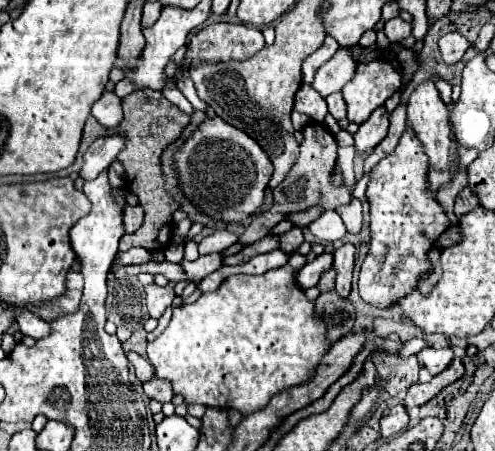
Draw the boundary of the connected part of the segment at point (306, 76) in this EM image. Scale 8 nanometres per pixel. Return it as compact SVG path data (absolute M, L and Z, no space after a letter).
M327 34L323 46L321 46L317 52L313 52L313 54L303 62L303 82L305 82L305 84L311 84L311 82L313 82L313 76L315 76L315 70L317 70L321 64L325 64L337 50L339 50L337 40L333 40L333 36Z

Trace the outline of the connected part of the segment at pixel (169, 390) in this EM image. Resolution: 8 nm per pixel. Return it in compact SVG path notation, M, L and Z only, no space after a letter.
M153 378L153 380L149 380L149 382L143 384L143 390L145 390L145 394L147 394L149 398L159 400L161 404L171 402L171 398L173 398L173 386L171 386L169 380Z

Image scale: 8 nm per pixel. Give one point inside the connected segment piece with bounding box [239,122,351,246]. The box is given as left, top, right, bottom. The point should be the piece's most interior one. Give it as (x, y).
(307, 184)

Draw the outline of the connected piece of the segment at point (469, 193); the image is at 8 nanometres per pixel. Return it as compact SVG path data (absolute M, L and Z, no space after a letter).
M465 186L465 188L461 190L461 194L457 196L457 200L455 200L455 214L457 214L457 218L461 218L461 214L471 212L471 210L477 208L477 206L479 206L477 194L475 194L469 186Z

